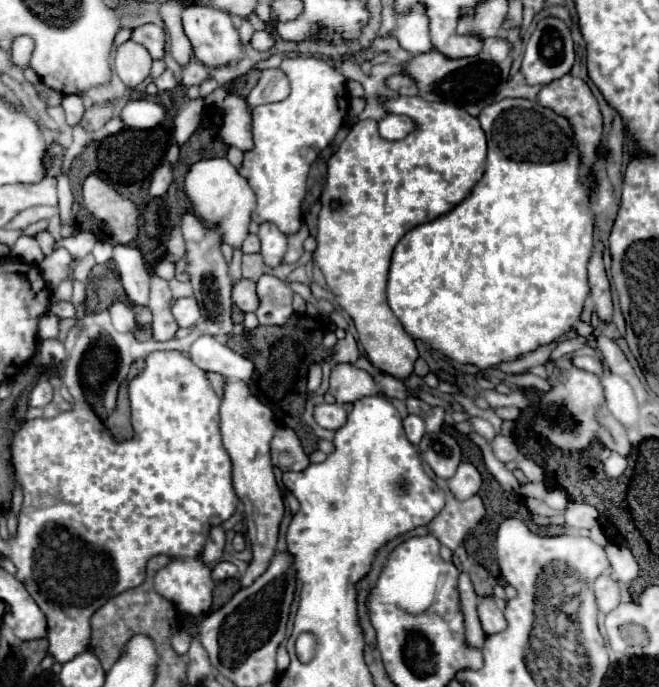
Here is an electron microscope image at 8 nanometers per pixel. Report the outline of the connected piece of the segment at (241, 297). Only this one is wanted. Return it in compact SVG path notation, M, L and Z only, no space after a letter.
M242 278L240 282L236 282L236 286L232 288L232 302L242 310L242 312L256 312L260 300L256 296L256 282Z

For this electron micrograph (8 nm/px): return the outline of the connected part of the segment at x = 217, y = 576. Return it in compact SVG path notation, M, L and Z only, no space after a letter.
M218 562L212 568L212 578L214 580L226 580L226 578L232 578L236 574L238 574L238 568L232 562Z

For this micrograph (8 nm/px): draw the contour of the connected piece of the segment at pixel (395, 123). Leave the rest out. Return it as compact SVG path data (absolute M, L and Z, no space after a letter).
M388 114L384 120L378 122L378 126L380 126L380 134L386 140L402 140L404 136L416 130L416 122L402 114Z

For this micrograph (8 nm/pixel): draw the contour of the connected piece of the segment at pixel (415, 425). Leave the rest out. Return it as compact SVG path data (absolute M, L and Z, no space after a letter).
M408 416L404 420L404 430L412 444L418 444L422 440L422 436L426 434L426 426L424 426L424 420L420 420L420 416Z

